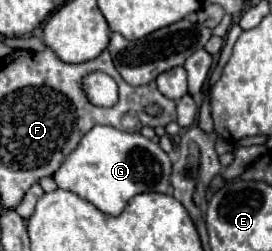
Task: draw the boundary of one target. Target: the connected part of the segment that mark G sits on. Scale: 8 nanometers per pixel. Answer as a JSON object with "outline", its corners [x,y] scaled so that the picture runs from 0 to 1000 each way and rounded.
{"outline":[[[342,502],[195,693],[195,717],[217,749],[327,797],[371,845],[438,861],[496,773],[621,765],[621,693],[629,645],[585,574],[511,526],[460,526],[415,502]]]}

